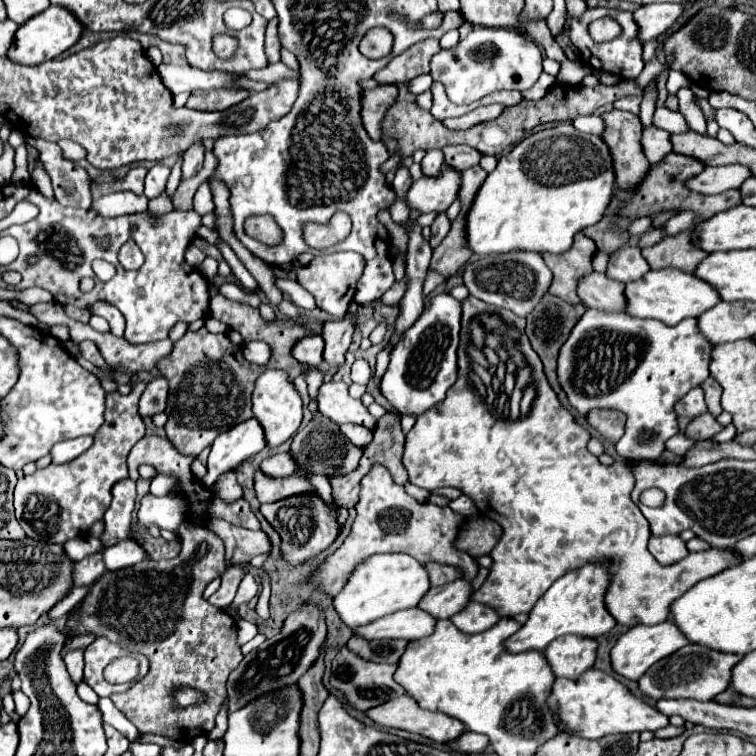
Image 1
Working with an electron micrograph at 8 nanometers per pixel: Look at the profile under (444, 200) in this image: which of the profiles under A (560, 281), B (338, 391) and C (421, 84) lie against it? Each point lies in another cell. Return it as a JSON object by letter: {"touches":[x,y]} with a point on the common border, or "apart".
{"A":"apart","B":"apart","C":"apart"}

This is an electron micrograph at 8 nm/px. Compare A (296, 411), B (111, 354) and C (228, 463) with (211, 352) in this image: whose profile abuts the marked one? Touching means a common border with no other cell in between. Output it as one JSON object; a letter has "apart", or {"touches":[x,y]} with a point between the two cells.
{"A":{"touches":[251,394]},"B":{"touches":[166,357]},"C":{"touches":[230,428]}}

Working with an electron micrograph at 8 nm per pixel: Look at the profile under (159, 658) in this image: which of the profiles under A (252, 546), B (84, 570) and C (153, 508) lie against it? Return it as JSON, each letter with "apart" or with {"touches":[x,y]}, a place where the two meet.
{"A":{"touches":[225,555]},"B":{"touches":[97,578]},"C":{"touches":[180,524]}}

